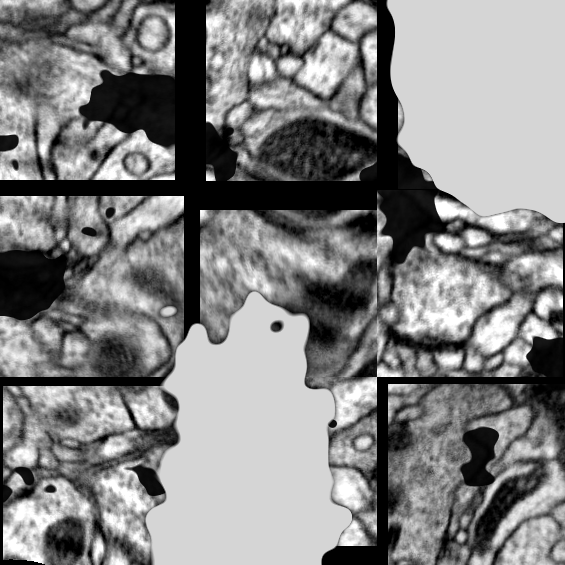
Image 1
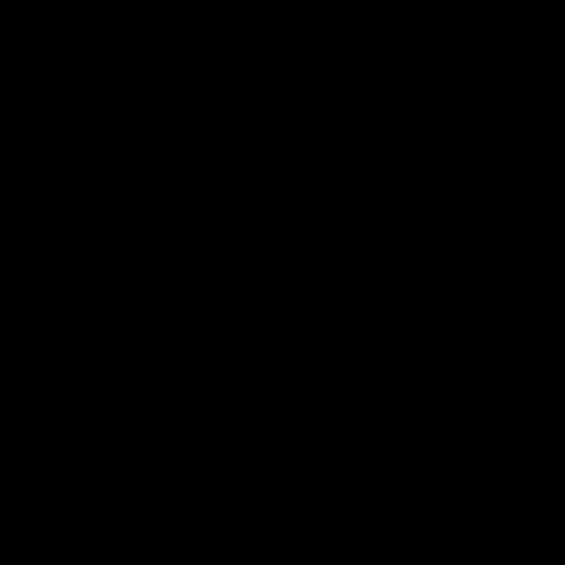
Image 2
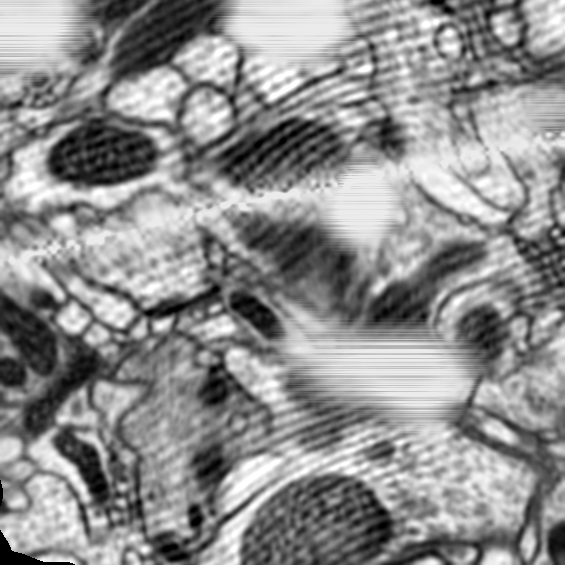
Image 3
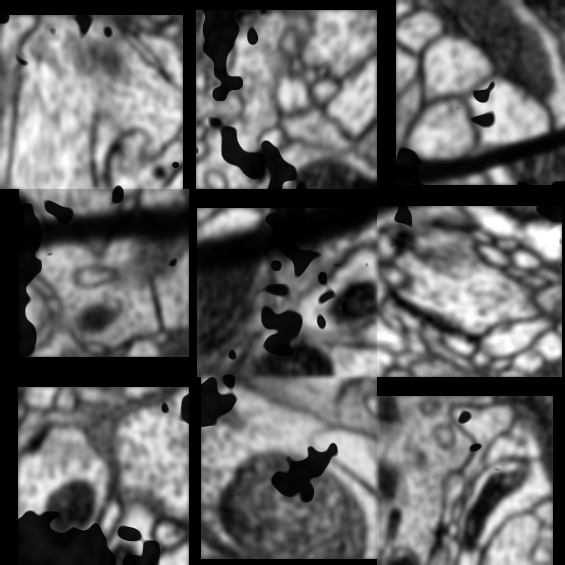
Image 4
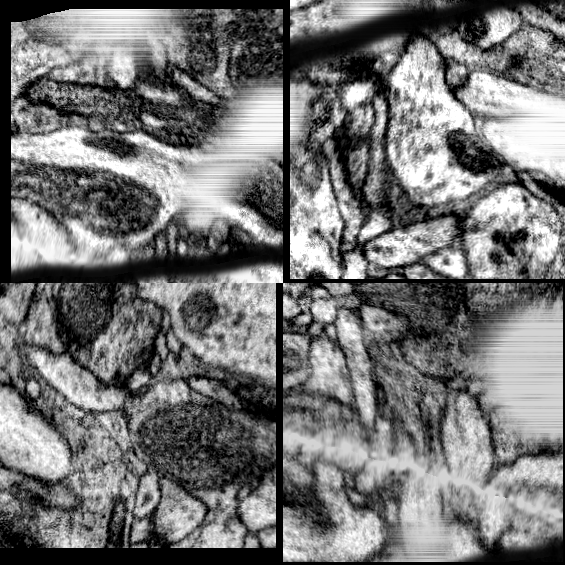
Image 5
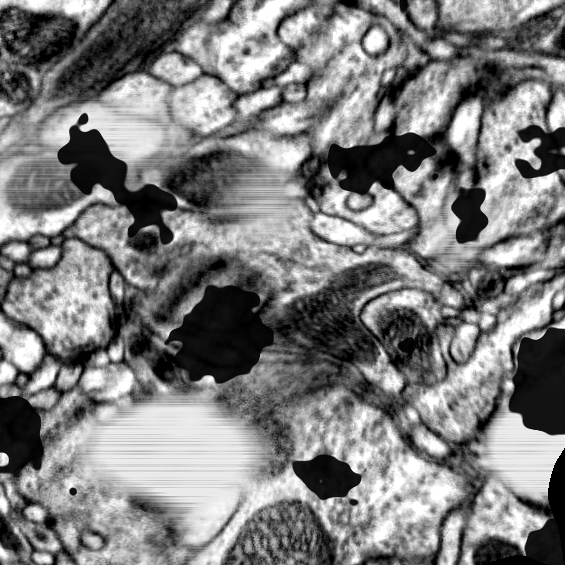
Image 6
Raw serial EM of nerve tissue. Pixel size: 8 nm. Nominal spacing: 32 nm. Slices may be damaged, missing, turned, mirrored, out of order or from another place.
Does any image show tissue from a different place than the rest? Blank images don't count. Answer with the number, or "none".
5

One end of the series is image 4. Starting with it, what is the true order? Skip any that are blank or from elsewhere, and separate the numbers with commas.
4, 1, 3, 6

